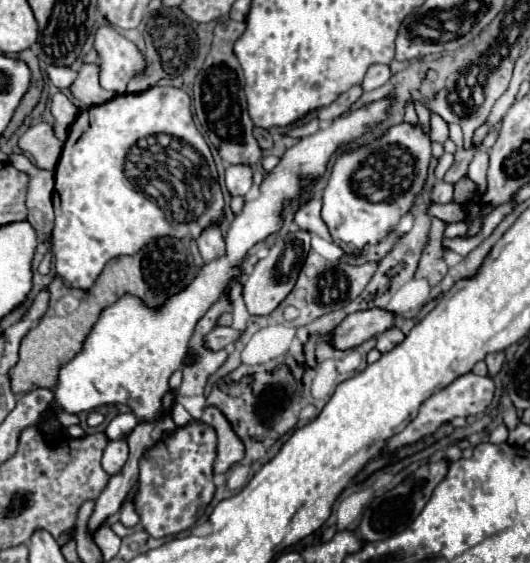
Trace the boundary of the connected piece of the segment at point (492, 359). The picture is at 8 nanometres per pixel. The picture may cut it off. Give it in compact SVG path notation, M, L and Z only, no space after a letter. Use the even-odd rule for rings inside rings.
M499 351L499 353L491 353L491 355L485 357L485 363L487 363L487 367L489 367L489 375L491 375L491 377L497 375L497 373L501 371L503 361L505 361L505 353L503 353L503 351Z

